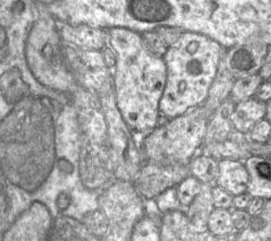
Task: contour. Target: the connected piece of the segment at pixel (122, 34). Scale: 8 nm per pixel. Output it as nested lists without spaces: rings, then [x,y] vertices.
[[[112,27],[107,30],[108,45],[115,53],[112,69],[116,105],[123,120],[132,131],[150,132],[158,124],[159,100],[162,96],[167,69],[162,57],[150,52],[142,36],[125,27]]]

